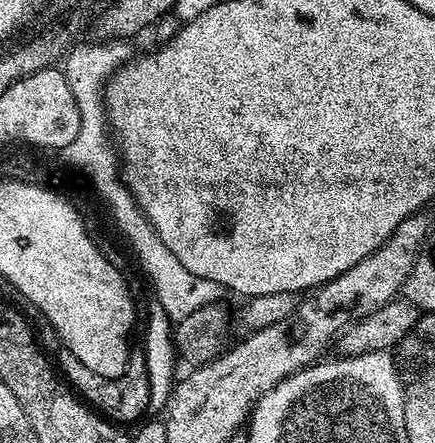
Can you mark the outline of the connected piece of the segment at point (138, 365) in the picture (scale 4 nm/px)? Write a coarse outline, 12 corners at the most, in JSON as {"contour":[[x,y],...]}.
{"contour":[[67,347],[57,370],[99,415],[115,424],[147,414],[145,353],[133,352],[126,374],[92,373]]}

